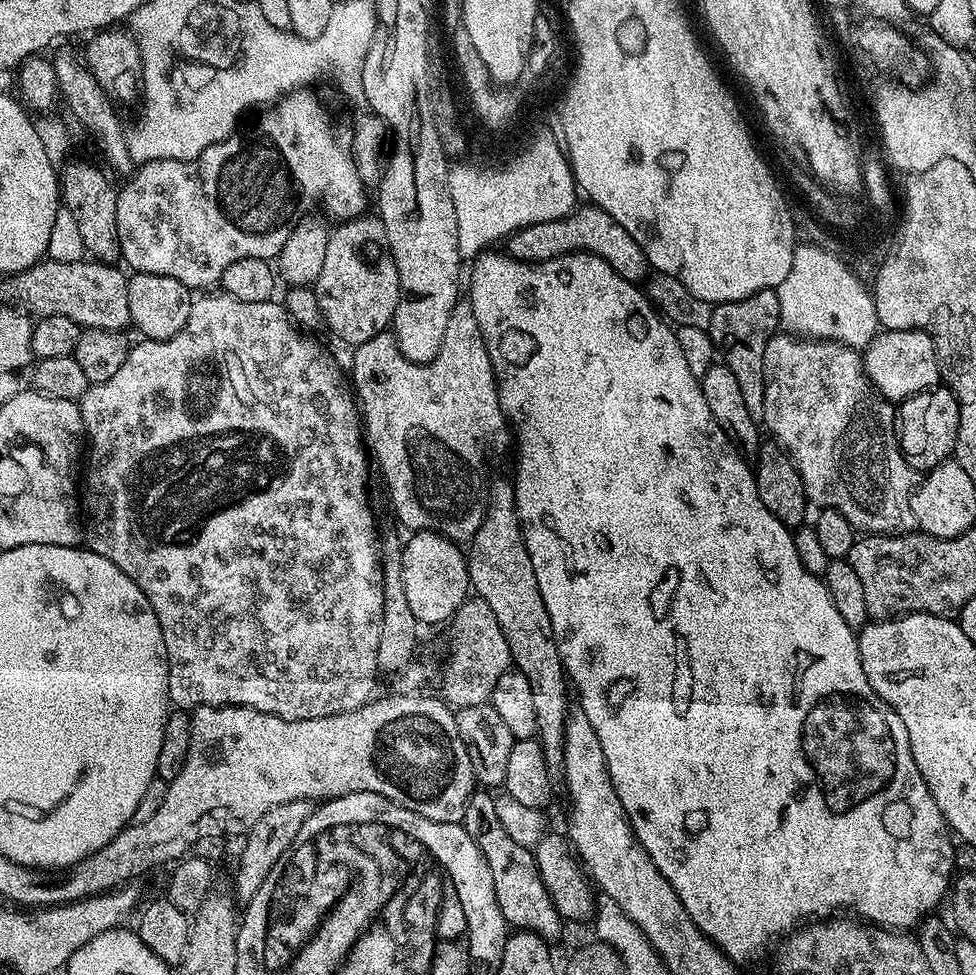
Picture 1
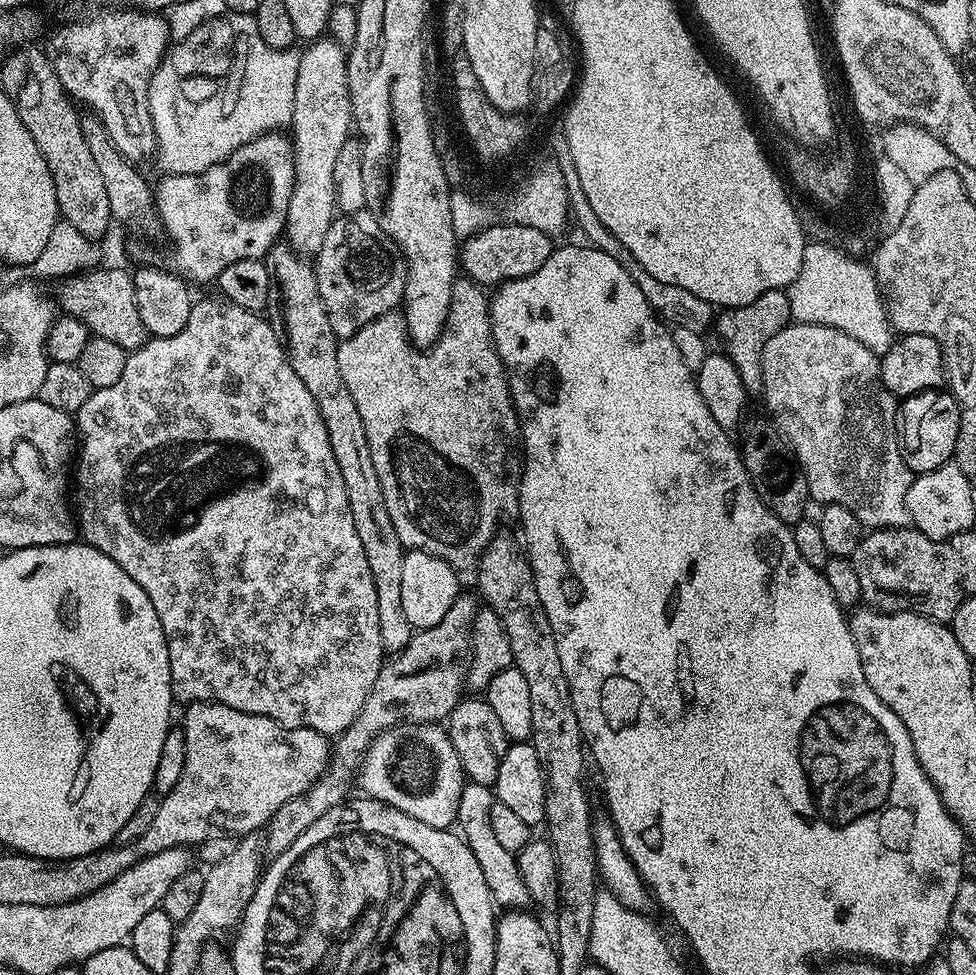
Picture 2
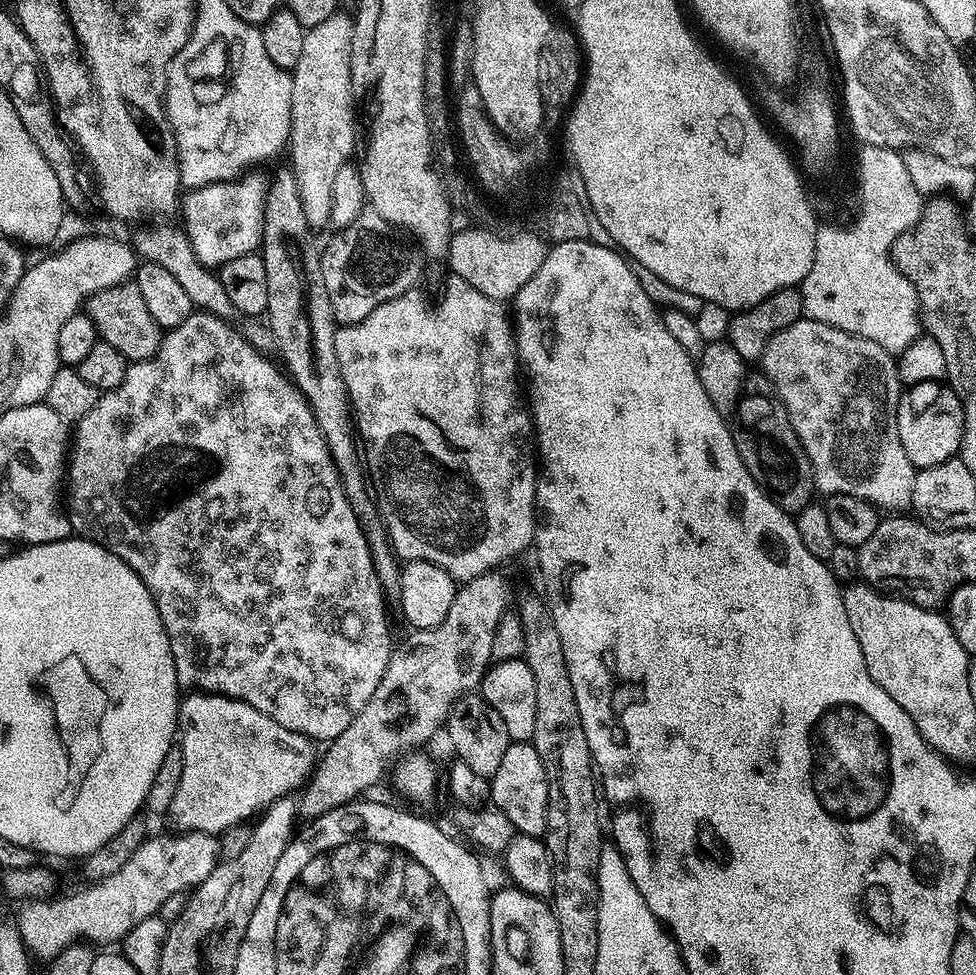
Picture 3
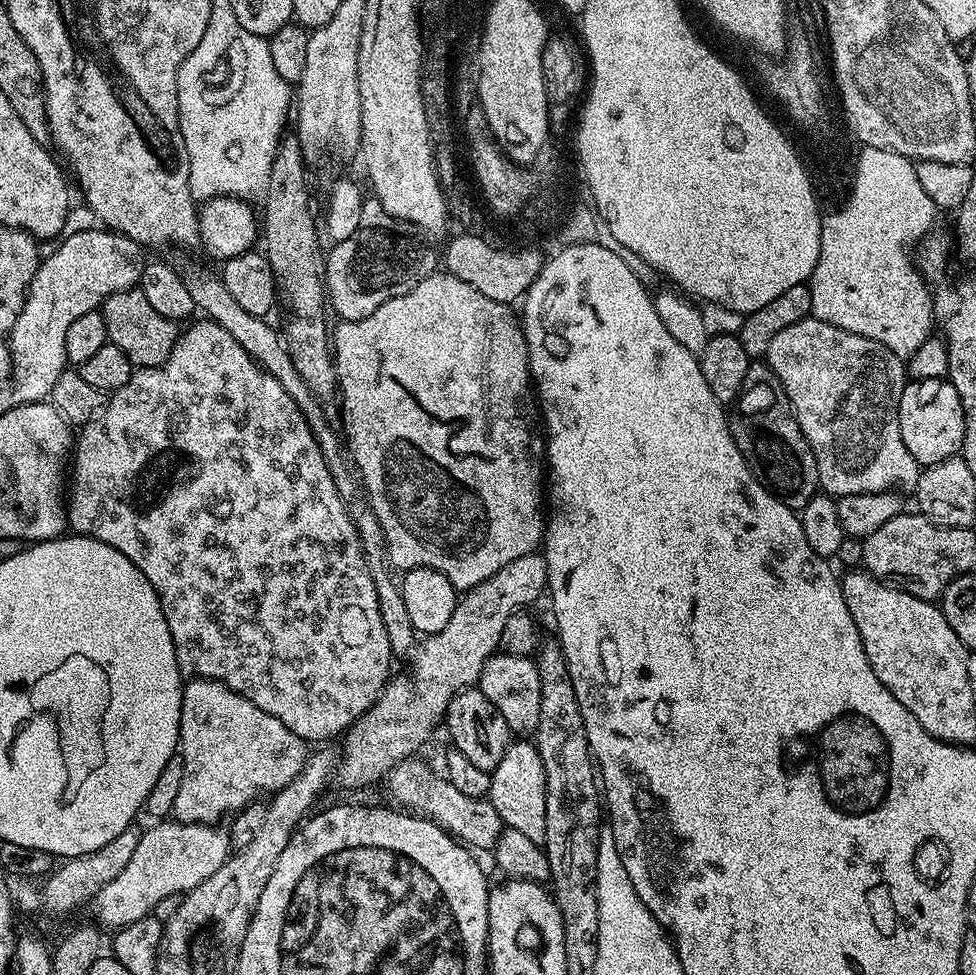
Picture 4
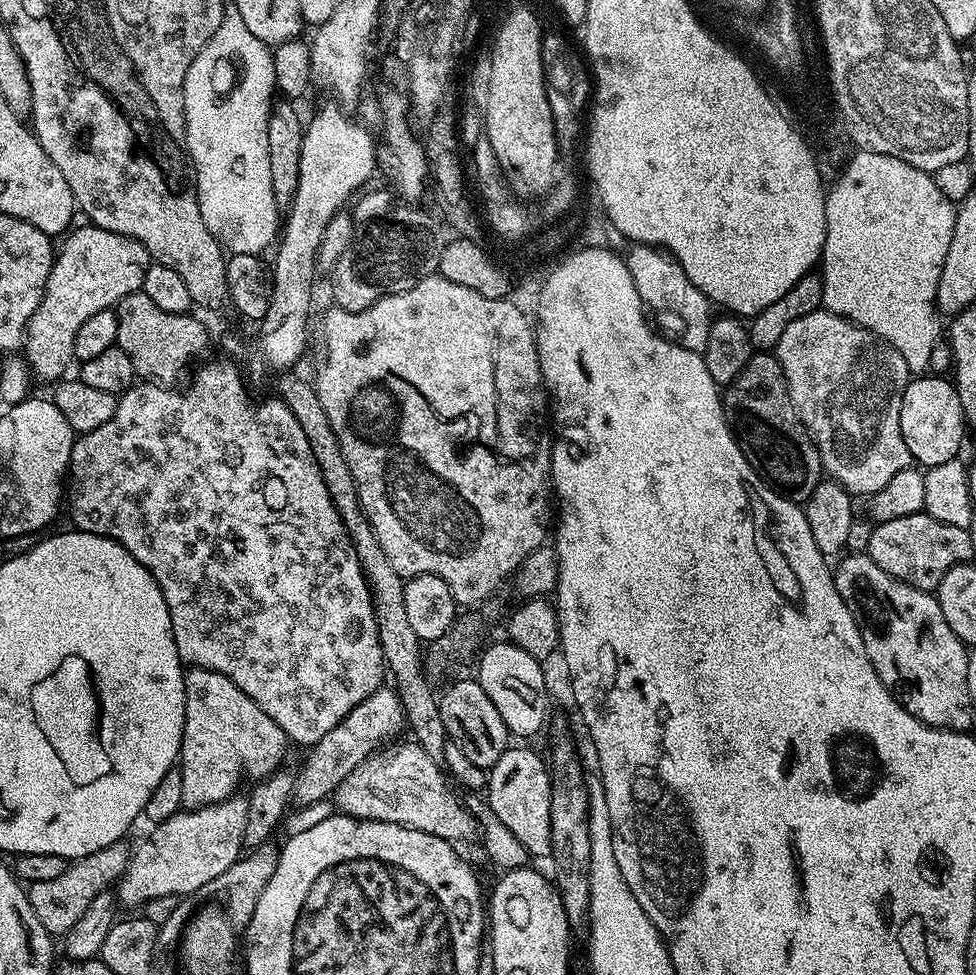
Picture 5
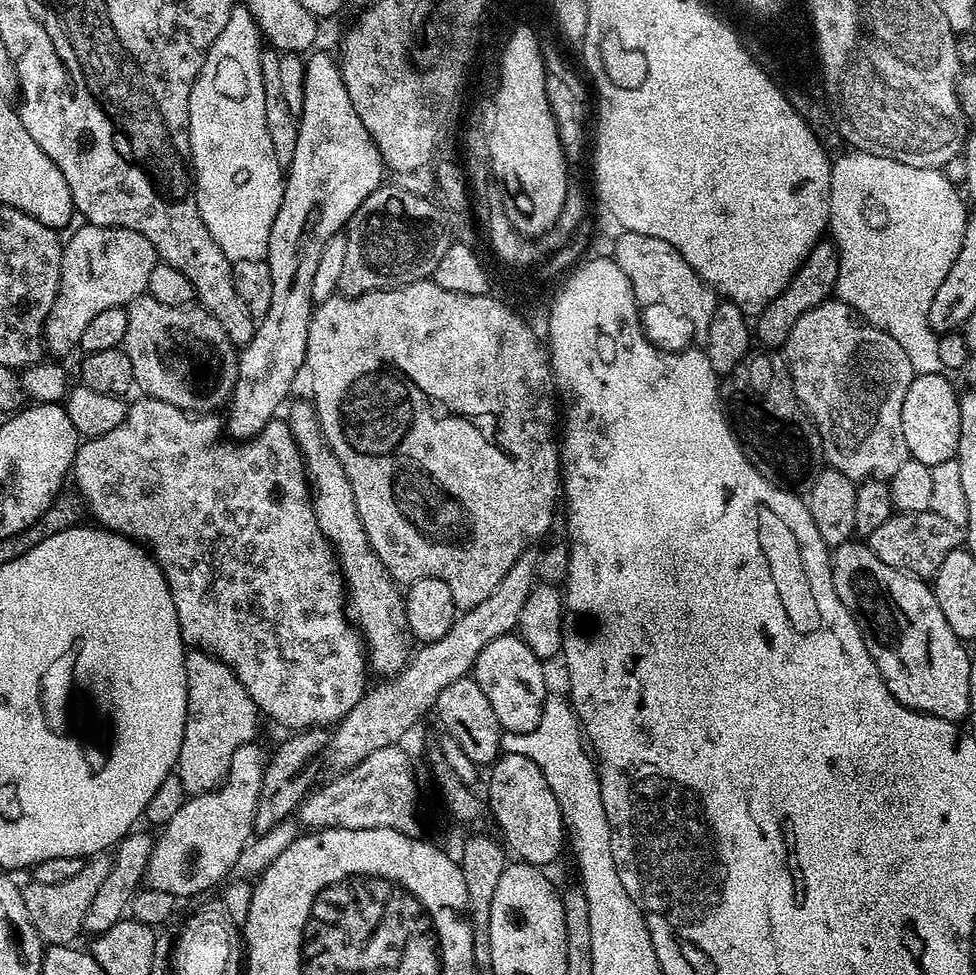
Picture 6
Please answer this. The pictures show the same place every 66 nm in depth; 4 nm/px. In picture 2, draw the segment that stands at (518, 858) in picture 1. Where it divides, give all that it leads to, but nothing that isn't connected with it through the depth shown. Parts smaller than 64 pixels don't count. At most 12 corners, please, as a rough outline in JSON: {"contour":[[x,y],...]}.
{"contour":[[465,783],[456,815],[493,901],[524,910],[533,898],[519,859],[494,834],[494,792]]}

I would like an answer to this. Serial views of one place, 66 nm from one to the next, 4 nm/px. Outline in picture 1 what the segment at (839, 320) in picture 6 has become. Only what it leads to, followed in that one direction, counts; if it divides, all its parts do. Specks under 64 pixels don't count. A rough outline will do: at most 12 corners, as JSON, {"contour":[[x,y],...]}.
{"contour":[[770,338],[763,427],[817,509],[916,528],[898,412],[861,353]]}

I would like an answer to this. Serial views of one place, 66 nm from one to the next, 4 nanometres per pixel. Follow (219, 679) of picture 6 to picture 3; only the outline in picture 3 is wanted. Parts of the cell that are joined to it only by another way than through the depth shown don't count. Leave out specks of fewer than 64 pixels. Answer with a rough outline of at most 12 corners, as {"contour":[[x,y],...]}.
{"contour":[[241,700],[180,701],[166,813],[219,834],[295,793],[313,741]]}

